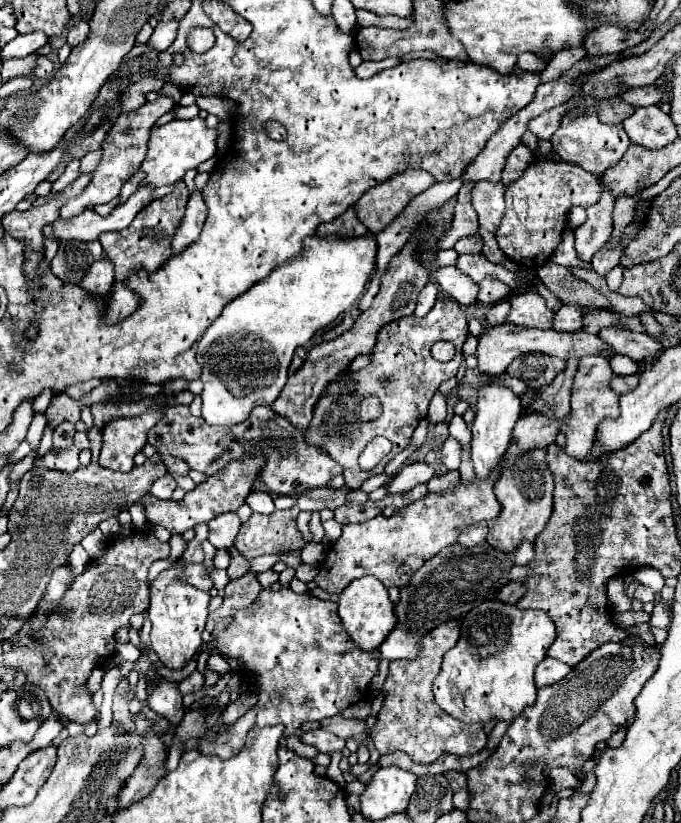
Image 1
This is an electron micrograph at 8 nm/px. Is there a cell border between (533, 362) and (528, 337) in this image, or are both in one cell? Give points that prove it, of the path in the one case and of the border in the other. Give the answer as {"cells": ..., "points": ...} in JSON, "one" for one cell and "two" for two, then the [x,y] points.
{"cells":"two","points":[[506,372],[510,363],[513,363],[520,355],[528,354],[529,352],[540,352],[541,354],[548,354],[566,360]]}

